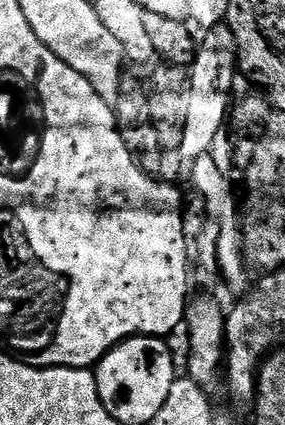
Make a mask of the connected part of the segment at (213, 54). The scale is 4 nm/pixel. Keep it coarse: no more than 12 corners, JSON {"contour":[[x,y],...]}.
{"contour":[[200,36],[180,158],[208,156],[231,106],[237,46]]}

